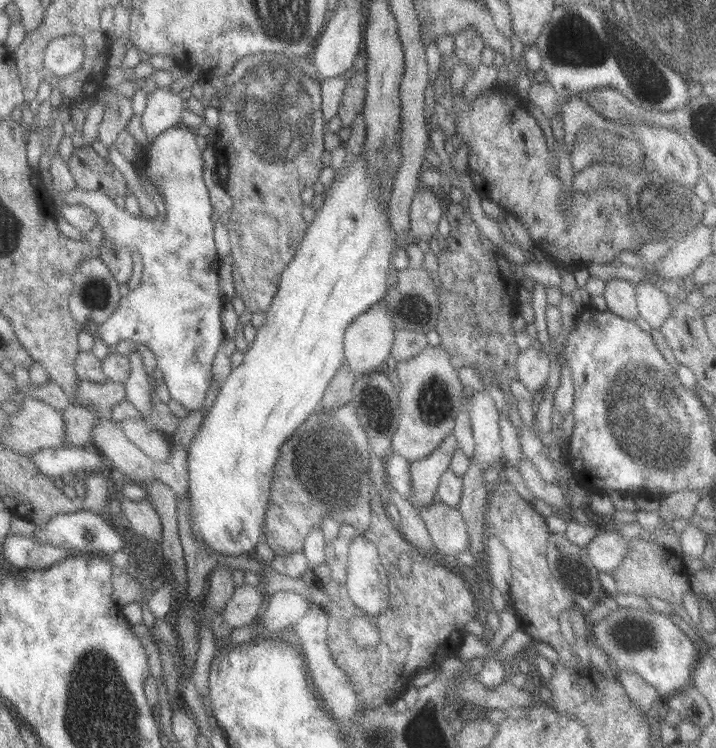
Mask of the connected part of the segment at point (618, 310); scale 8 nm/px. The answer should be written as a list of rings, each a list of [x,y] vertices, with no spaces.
[[[616,277],[604,283],[603,300],[607,311],[618,318],[635,321],[638,310],[634,301],[634,285]]]

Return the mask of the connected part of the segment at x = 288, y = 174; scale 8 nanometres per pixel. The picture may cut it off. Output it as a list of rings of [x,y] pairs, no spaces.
[[[285,57],[266,58],[265,62],[252,67],[237,82],[229,85],[217,108],[214,179],[233,203],[229,218],[223,225],[229,235],[234,296],[242,300],[244,310],[249,314],[268,309],[279,277],[293,259],[306,230],[300,194],[303,188],[311,187],[318,180],[319,170],[323,167],[323,135],[328,132],[320,109],[319,86],[317,80],[308,77]]]

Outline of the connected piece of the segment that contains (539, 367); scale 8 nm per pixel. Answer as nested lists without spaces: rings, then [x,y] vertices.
[[[535,345],[519,350],[514,364],[516,379],[526,390],[533,394],[541,387],[545,387],[549,372],[549,359],[543,349],[537,351]]]

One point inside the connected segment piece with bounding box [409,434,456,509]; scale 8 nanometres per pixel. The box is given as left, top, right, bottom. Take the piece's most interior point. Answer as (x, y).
(424, 473)

